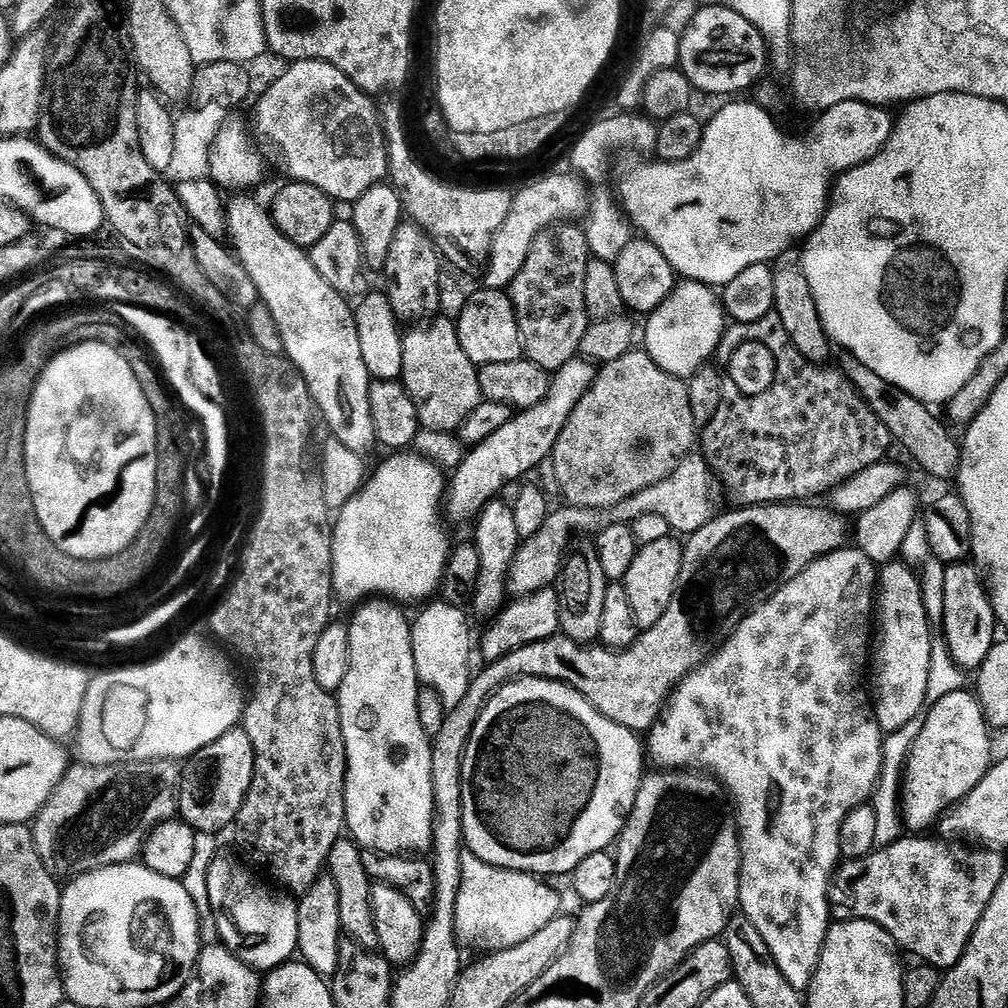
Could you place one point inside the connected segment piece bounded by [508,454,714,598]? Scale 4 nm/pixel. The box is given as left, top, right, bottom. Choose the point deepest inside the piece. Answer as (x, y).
(685, 499)

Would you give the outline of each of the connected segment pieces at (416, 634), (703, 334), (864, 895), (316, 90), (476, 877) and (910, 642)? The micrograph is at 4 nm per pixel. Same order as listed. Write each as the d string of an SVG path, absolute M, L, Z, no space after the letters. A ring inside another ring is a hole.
M428 602L421 608L424 609L412 620L412 649L416 679L421 685L435 690L442 698L445 708L453 708L458 706L458 702L462 702L466 690L470 690L470 682L474 675L474 667L472 668L474 640L472 644L469 613L458 606L450 606L443 602Z
M684 280L677 283L676 289L668 295L662 306L655 308L647 317L648 325L642 328L642 344L648 356L658 362L662 370L666 370L671 376L691 378L700 368L705 367L715 357L716 348L726 331L726 313L719 295L716 296L707 284L699 284L697 280Z
M924 834L907 835L901 835L896 838L901 840L896 840L885 848L877 847L869 856L844 860L836 870L830 900L835 907L837 904L838 907L845 908L848 911L845 913L851 919L869 920L882 926L882 930L886 930L886 934L894 938L896 945L913 952L917 961L947 970L960 961L982 914L986 914L986 906L990 906L994 890L998 890L1006 874L1004 860L992 846L979 846L971 852L964 842L953 842L948 838L927 840L927 835Z
M297 60L268 89L256 104L256 124L268 140L280 147L284 160L288 163L289 177L307 184L318 186L334 202L356 201L375 184L383 184L389 179L388 145L386 132L376 113L373 97L364 92L342 70L321 60Z
M467 850L462 851L462 886L458 890L456 903L456 935L465 945L481 948L481 953L500 952L503 948L518 946L518 942L526 942L526 938L538 934L546 922L561 915L560 896L551 888L551 883L541 877L526 872L511 872L505 868L495 868L482 858Z
M903 562L883 565L878 572L870 684L874 689L876 721L885 734L900 732L907 724L915 725L921 719L929 703L932 647L934 641L930 634L930 622L926 618L926 606L922 602L920 577Z

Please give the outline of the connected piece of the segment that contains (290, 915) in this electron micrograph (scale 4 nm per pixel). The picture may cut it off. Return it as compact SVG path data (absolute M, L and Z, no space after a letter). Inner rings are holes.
M220 850L210 863L208 906L212 908L218 926L219 943L257 972L267 974L297 955L297 901L290 898L287 891L277 890L271 883L263 884L251 872L253 869L239 855L236 856Z

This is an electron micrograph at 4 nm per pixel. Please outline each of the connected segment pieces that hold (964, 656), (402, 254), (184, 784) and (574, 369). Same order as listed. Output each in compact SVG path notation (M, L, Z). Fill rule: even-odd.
M972 562L963 564L950 564L945 567L944 573L944 604L942 614L944 615L944 638L943 647L948 647L948 656L960 668L965 668L969 674L975 673L986 662L986 654L990 654L992 647L998 639L998 625L996 615L992 609L992 600L988 596L986 581L977 565Z
M404 222L398 230L394 230L394 239L390 241L390 251L386 253L382 269L382 291L390 302L390 310L394 310L401 325L424 326L441 315L440 264L442 257L436 251L435 244L418 225Z
M237 726L231 728L226 734L222 734L222 738L218 738L214 742L210 742L210 746L206 746L200 752L196 752L193 756L188 757L186 763L183 765L180 774L180 791L178 793L178 816L184 823L188 824L196 833L213 833L221 834L235 825L238 814L242 810L242 806L246 802L248 797L248 791L250 790L250 782L254 778L254 742L250 742L250 734L246 734L243 727Z
M577 358L566 362L566 366L562 366L557 372L551 373L548 389L546 390L546 398L542 398L542 402L538 402L538 406L530 406L517 411L513 415L512 420L506 422L506 426L502 426L502 430L494 430L494 434L490 434L490 438L486 438L481 444L475 445L465 455L464 461L451 473L450 487L446 492L447 519L449 521L451 521L450 519L475 521L479 517L480 511L491 500L497 499L501 495L500 491L507 484L512 484L515 480L520 480L523 476L530 475L543 460L545 463L552 455L554 442L558 442L558 434L562 434L562 426L566 426L570 414L574 414L574 406L578 406L578 402L582 402L586 390L590 390L597 371L597 365L591 360Z

